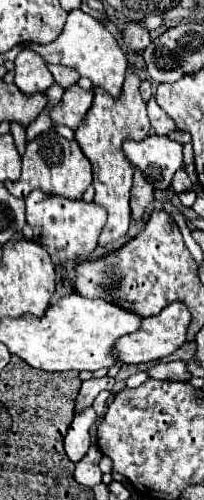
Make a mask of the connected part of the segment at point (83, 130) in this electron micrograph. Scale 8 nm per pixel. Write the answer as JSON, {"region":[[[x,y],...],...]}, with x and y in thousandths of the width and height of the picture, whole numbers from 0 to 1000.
{"region":[[[623,146],[603,186],[583,198],[554,198],[534,186],[505,178],[466,178],[466,198],[456,214],[417,230],[397,254],[368,262],[368,282],[387,286],[397,302],[456,330],[456,374],[466,374],[466,406],[495,410],[534,438],[525,450],[505,454],[505,466],[485,474],[485,490],[515,494],[574,478],[603,478],[632,462],[642,446],[642,414],[632,414],[632,390],[642,390],[642,362],[652,362],[652,334],[613,318],[593,290],[613,282],[701,282],[730,262],[730,234],[711,218],[711,202],[681,190],[681,150]]]}

